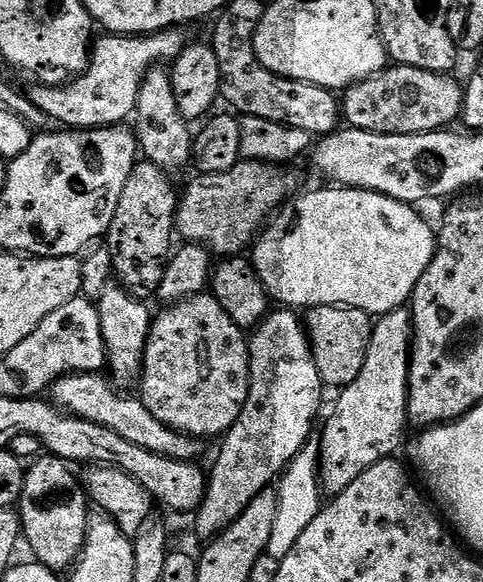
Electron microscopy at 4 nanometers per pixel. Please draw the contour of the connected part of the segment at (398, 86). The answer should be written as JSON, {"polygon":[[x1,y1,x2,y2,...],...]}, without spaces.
{"polygon":[[396,64,377,72,375,76,359,80,343,89,342,99,338,108,346,119,347,127,366,130,374,134,422,134,423,132,439,132,461,119,464,111,464,94,466,91,463,83,455,80,455,75,442,72,431,72,414,66]]}

